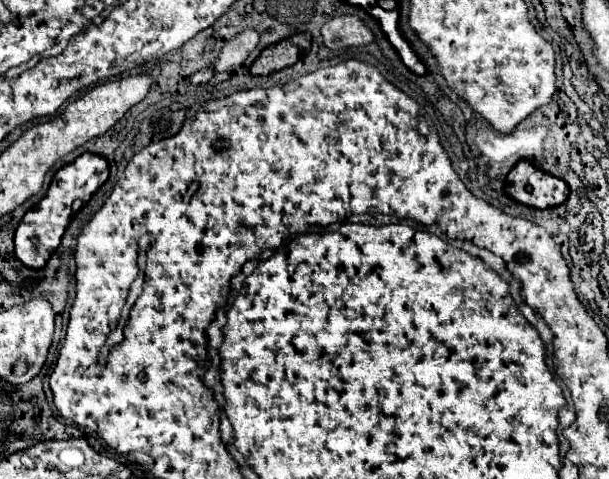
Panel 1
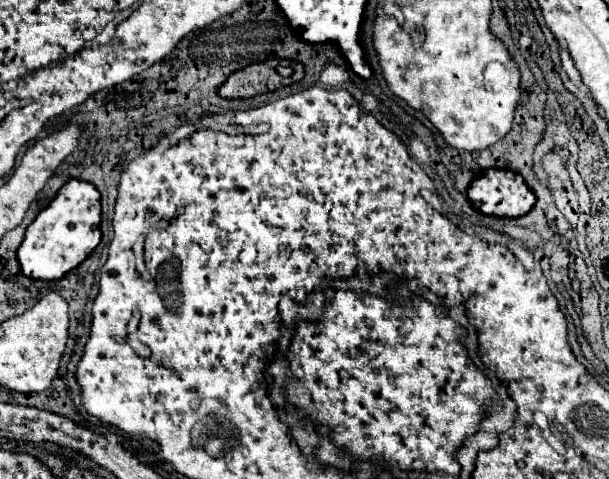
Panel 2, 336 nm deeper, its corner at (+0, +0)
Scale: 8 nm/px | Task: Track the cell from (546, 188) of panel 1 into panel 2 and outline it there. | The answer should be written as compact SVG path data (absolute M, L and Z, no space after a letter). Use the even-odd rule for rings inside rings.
M488 169L470 183L468 201L484 215L522 217L534 207L536 195L518 173L508 169Z

